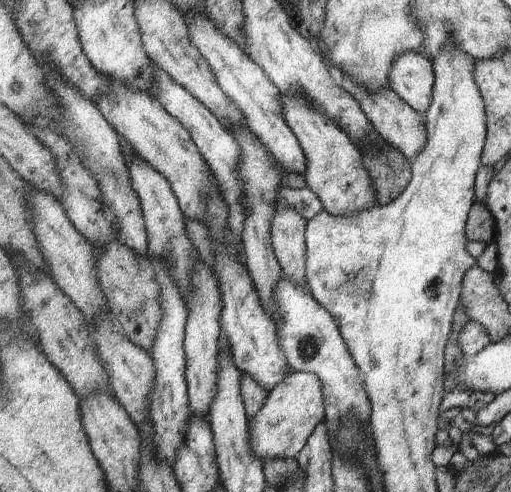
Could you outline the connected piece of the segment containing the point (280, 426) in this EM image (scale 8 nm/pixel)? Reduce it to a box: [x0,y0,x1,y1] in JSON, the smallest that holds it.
[250,371,325,463]

